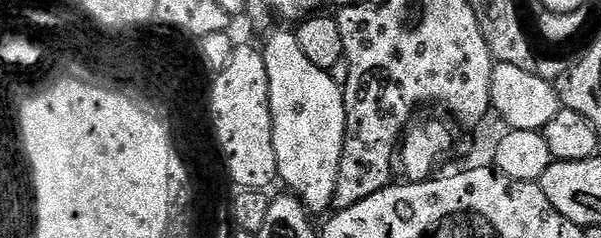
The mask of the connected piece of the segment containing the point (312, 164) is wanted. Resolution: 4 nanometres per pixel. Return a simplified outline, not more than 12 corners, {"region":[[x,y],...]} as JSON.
{"region":[[295,30],[262,43],[279,182],[319,217],[346,137],[344,89]]}

